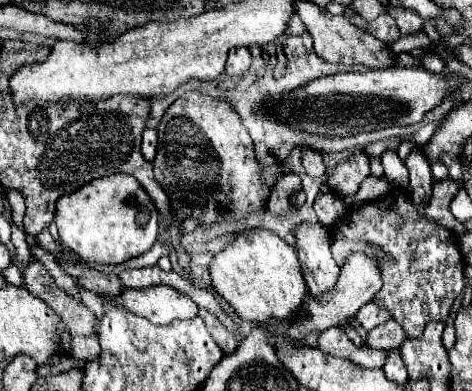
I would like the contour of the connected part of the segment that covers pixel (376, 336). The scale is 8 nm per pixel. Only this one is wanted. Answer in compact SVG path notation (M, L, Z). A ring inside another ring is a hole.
M389 319L381 325L377 325L373 331L369 331L367 335L367 345L373 349L397 349L401 347L401 343L405 343L407 333L403 331L403 327Z

